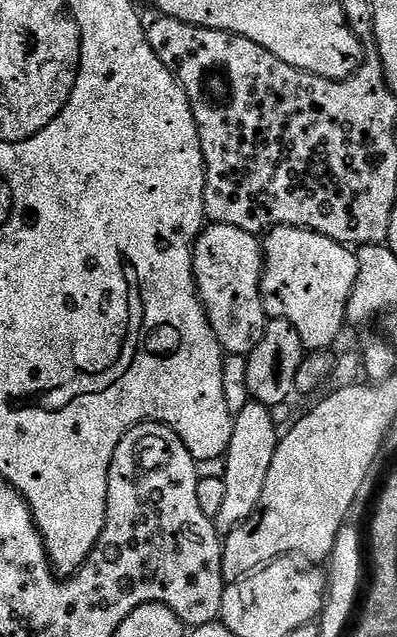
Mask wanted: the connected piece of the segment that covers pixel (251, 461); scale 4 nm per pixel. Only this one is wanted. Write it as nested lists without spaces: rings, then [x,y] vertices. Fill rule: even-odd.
[[[250,402],[234,416],[232,442],[228,442],[228,450],[224,457],[226,472],[222,481],[225,497],[220,514],[216,514],[213,521],[219,533],[229,534],[258,509],[258,503],[264,494],[264,482],[268,482],[268,470],[272,470],[272,458],[276,458],[280,439],[280,431],[278,432],[277,426],[274,425],[274,415],[265,404]]]

